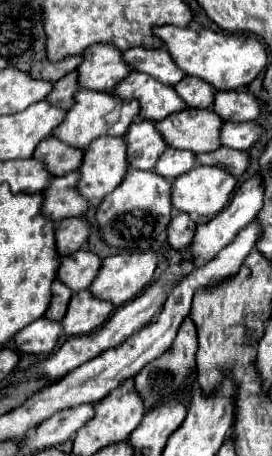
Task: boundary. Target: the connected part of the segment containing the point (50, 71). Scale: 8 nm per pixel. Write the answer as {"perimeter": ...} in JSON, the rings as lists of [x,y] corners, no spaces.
{"perimeter":[[[72,56],[72,58],[64,58],[60,62],[36,62],[36,66],[32,66],[30,74],[38,80],[50,80],[50,82],[56,82],[60,80],[62,76],[66,76],[68,72],[76,70],[80,66],[80,60],[82,56]]]}

